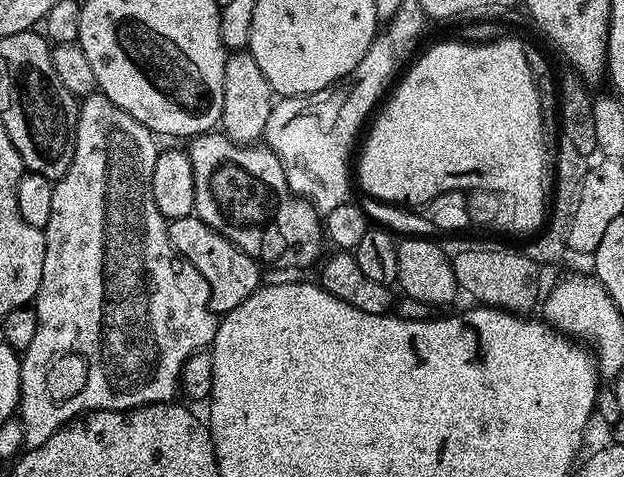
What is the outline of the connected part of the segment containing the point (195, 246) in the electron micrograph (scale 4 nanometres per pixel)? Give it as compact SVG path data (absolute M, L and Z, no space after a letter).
M184 216L178 220L168 221L169 241L173 243L176 255L182 256L203 278L209 287L209 311L224 314L235 310L239 302L243 302L254 290L262 287L262 265L252 260L243 250L239 250L230 240L223 238L211 226L207 226L197 217Z

